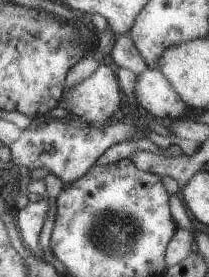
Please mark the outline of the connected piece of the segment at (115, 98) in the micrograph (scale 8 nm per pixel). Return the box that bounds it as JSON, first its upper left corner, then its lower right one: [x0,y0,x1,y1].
[64,65,123,124]

